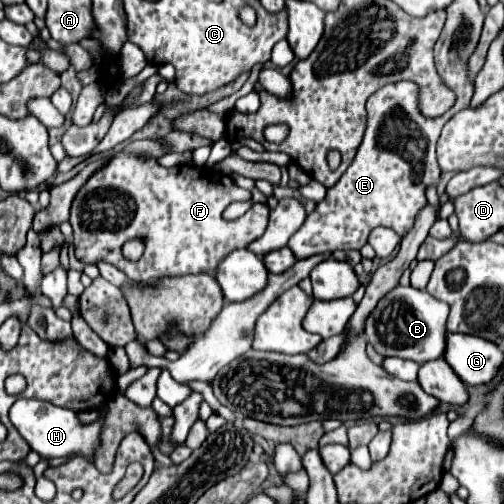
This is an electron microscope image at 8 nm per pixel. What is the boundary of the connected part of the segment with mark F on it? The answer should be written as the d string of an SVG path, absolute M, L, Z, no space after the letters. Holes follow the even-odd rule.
M119 152L119 154L115 154L115 156L109 160L107 168L95 172L95 174L87 180L87 184L79 190L79 194L77 194L75 200L73 200L69 222L71 222L71 226L73 226L75 256L77 256L83 264L109 262L109 264L121 268L121 272L125 272L131 280L137 280L137 282L139 282L139 280L153 282L153 280L159 280L159 278L163 278L163 276L185 276L185 274L201 274L201 272L213 274L213 268L217 268L217 264L219 264L229 252L239 250L239 248L245 248L249 242L257 240L257 238L265 232L265 228L267 228L269 208L267 208L265 204L253 204L243 216L239 216L239 218L235 218L235 220L225 220L225 218L223 218L223 212L225 212L225 208L227 208L229 204L233 204L233 202L247 202L247 200L251 200L251 192L239 188L239 186L233 182L231 176L223 174L223 172L217 170L217 168L209 168L209 166L189 166L189 164L181 164L181 166L173 166L173 168L163 168L163 166L157 164L157 160L141 160L141 158L137 158L135 154L121 154L121 152ZM137 236L145 238L145 246L147 246L147 248L145 248L145 254L143 254L137 262L131 262L131 260L127 260L127 258L121 254L121 244L127 242L127 240L131 240L131 238L137 238Z

